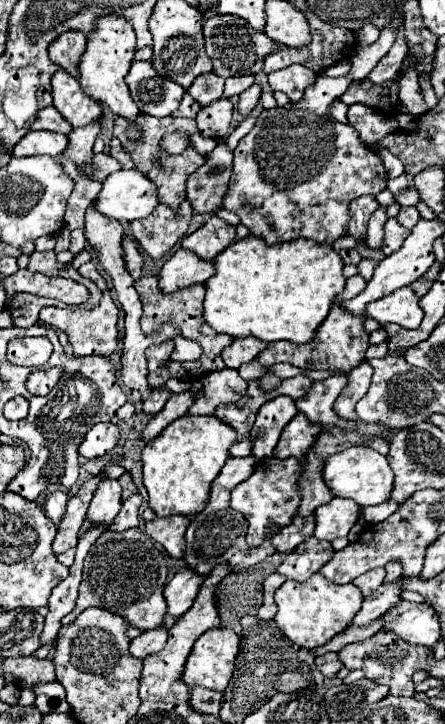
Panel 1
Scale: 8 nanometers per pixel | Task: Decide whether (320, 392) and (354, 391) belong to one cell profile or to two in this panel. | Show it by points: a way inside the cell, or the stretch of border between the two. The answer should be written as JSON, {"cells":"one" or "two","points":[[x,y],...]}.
{"cells":"two","points":[[347,377],[348,385],[337,397],[333,408],[341,419],[354,421],[356,424]]}

